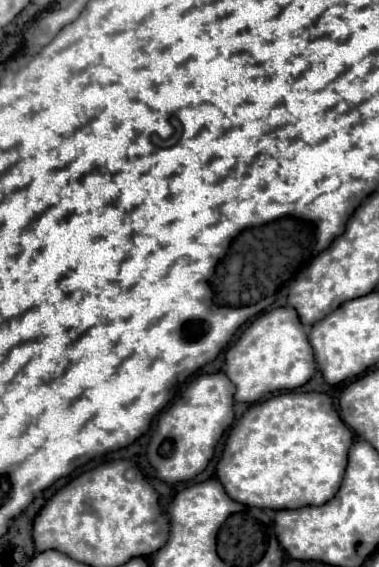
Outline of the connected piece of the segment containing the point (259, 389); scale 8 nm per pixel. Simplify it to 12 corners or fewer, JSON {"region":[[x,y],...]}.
{"region":[[291,305],[260,314],[225,355],[235,401],[315,373]]}

